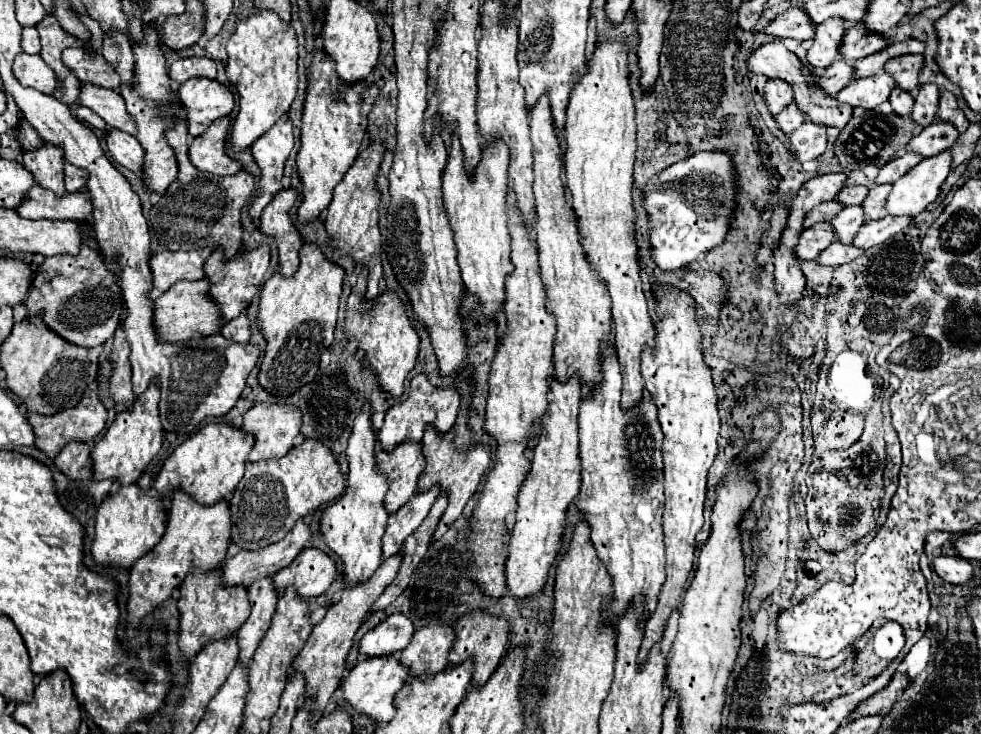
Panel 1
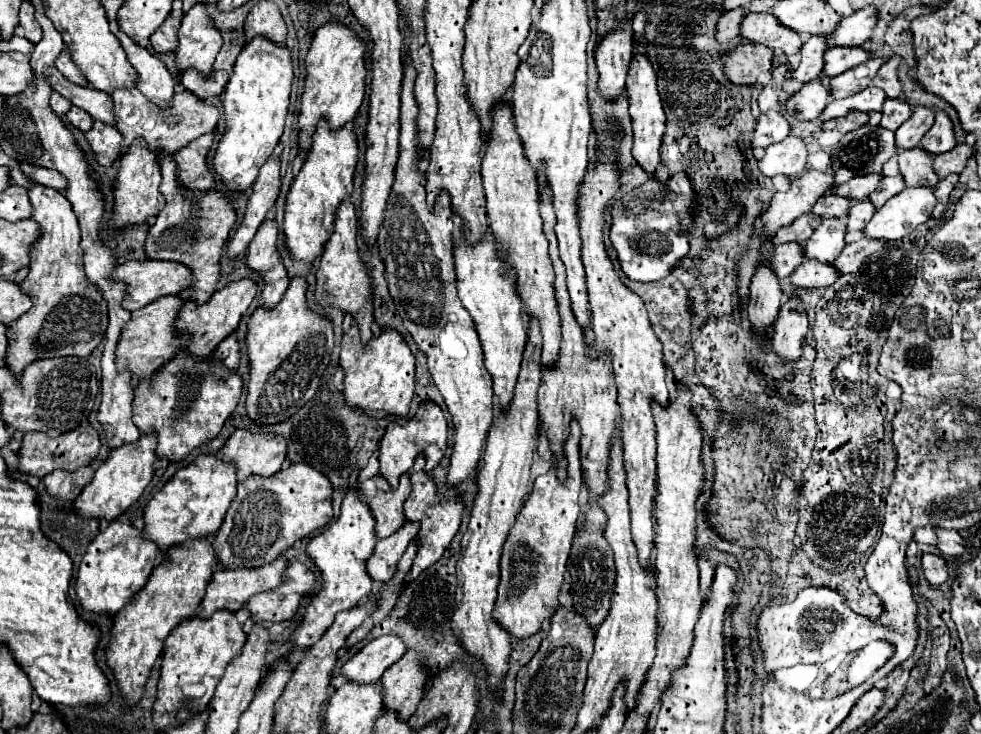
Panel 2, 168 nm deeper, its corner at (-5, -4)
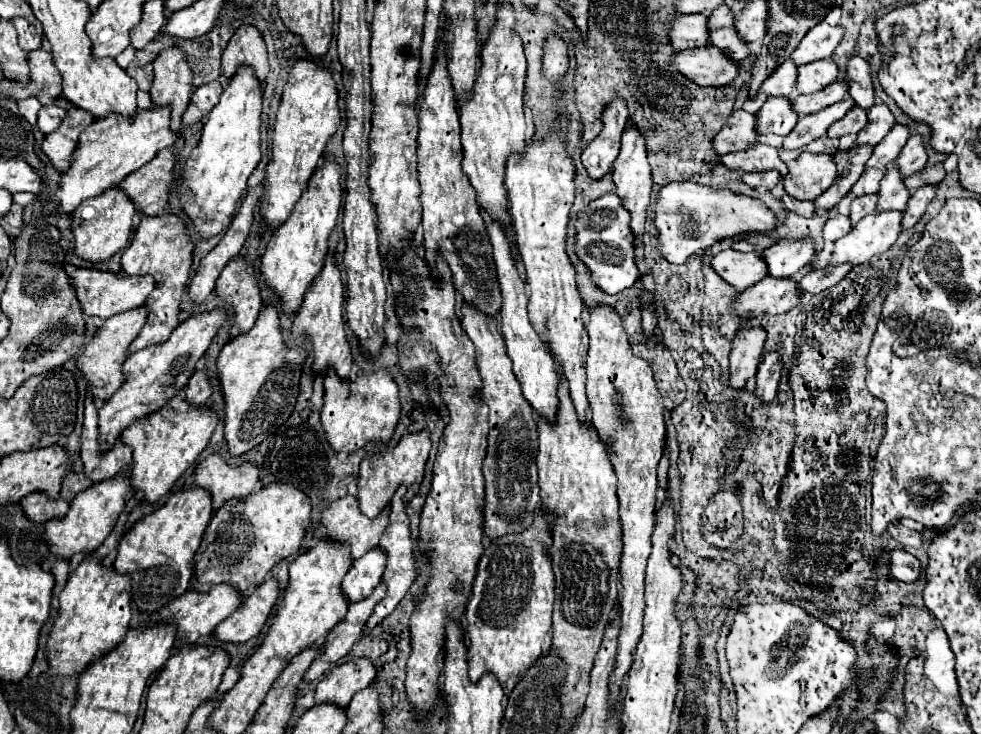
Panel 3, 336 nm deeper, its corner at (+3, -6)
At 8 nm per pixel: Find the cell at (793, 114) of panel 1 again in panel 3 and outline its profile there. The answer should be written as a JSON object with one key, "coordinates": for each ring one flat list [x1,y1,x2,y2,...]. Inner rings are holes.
{"coordinates":[[733,111,725,127,713,139,713,147,719,155,747,151,757,143,757,137,757,117,747,111]]}

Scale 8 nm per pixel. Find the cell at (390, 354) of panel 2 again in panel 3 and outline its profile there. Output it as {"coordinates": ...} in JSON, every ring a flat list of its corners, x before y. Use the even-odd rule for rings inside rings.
{"coordinates":[[389,369,375,373,361,373,357,381,341,379,335,371,325,375,325,405,321,409,321,423,325,427,331,447,339,455,353,453,369,441,389,441,401,415,399,387,391,377]]}

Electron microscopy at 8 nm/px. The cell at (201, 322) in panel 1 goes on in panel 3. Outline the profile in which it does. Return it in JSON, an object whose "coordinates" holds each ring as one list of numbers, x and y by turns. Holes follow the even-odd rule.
{"coordinates":[[145,305,131,309,131,311,123,311,119,315,113,315,109,321,103,323,103,327,97,331,95,339,79,355,77,369,83,371,85,379,89,381,89,391,95,395,95,399,109,399,125,383,123,363,129,357,129,345,137,339,139,331,145,325,147,315,149,315,149,309]]}

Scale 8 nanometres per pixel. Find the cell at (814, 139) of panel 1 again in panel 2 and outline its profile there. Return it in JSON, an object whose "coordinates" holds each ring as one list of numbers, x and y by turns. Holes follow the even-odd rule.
{"coordinates":[[787,137,781,143,769,145,759,159,759,171,773,179,775,175,785,177,799,177,805,171,807,163,807,149,799,137]]}

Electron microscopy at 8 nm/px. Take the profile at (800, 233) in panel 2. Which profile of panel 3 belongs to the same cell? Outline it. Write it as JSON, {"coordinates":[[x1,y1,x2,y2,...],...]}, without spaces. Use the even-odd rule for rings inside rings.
{"coordinates":[[751,233,747,237,739,237,731,249,737,249,737,251,757,251,757,253,763,253,765,249,769,249,773,243,777,243,777,239,765,235,765,233]]}

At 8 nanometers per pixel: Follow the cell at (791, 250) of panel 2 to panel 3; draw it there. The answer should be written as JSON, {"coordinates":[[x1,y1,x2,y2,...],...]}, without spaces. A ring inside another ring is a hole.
{"coordinates":[[725,249,711,259,713,269,737,291,745,291,769,275,761,253,739,253]]}

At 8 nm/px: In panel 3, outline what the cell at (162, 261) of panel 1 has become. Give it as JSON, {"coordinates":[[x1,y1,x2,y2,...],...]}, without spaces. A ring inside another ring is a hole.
{"coordinates":[[77,269,71,275,71,285,77,291,79,303,85,311,85,315,97,315,103,319,109,319,117,315,119,311,129,311,135,307,141,307,145,299,151,295,155,289,155,279,151,275,141,275,141,277,131,277,125,273,113,273,113,271,99,271,99,269]]}

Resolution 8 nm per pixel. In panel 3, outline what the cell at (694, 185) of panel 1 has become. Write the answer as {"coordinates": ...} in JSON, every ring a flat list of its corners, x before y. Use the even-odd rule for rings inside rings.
{"coordinates":[[605,193,591,201,585,211,579,213,577,227,577,253,581,261,593,273,593,281,607,293,619,293,633,287,639,281,639,269,635,263,635,233,629,227,631,213,623,207,623,199,617,193]]}

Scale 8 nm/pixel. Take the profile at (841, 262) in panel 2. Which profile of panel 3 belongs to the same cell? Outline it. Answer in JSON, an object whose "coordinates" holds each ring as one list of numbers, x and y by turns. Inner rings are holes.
{"coordinates":[[841,263,837,267,821,267,821,269,811,269,801,281,799,281,799,287,803,293,809,293,809,295,817,295,819,291,825,291,825,289,831,289,833,285,837,285,849,271,853,269,853,265,849,263]]}

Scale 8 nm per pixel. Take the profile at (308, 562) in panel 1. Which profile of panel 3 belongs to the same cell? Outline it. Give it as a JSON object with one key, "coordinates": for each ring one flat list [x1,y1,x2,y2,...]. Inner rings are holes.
{"coordinates":[[277,579,263,581,233,615,229,615,215,627,215,637,219,641,245,643,251,637,259,635,277,603,277,597,279,581]]}

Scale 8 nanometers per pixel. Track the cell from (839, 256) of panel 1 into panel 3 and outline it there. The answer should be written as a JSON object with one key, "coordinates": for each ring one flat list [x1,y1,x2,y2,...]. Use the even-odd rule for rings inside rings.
{"coordinates":[[765,277,761,283,745,289,737,303,735,313,739,317,745,315,779,315,801,303,799,283,791,277]]}

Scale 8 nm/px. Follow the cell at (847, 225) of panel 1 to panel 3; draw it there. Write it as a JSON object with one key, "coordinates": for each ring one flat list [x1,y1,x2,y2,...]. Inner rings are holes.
{"coordinates":[[811,237,785,239,763,251,769,261,769,275,773,277,799,277,803,275,815,255,815,241]]}

